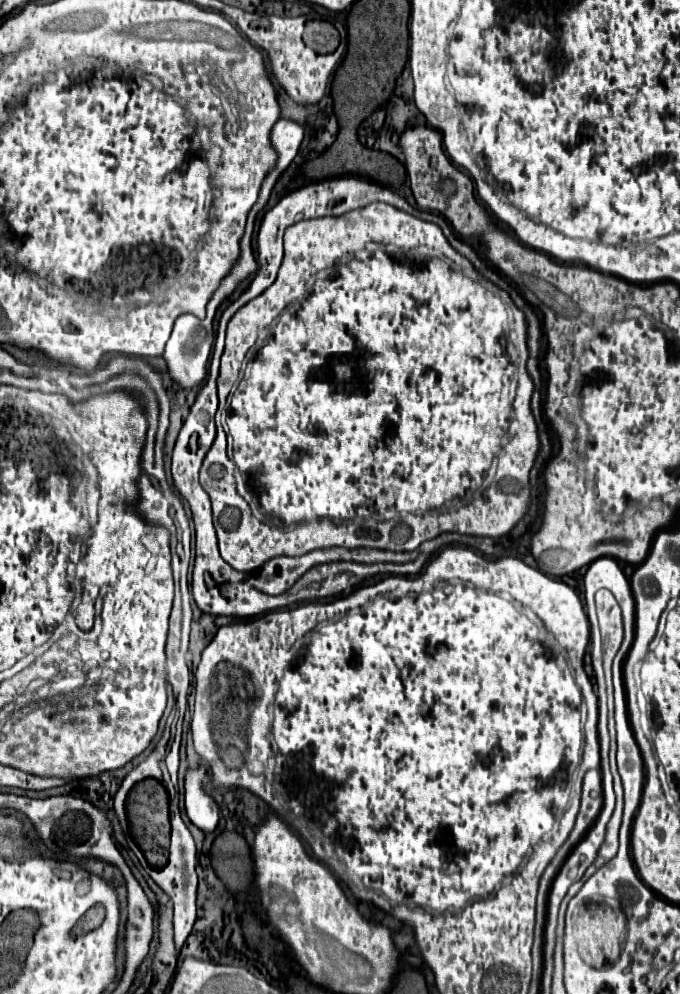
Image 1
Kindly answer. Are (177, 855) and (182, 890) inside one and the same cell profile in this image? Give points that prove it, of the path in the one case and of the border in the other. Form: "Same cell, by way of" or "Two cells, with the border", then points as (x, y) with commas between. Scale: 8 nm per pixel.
Same cell, by way of (180, 870)

